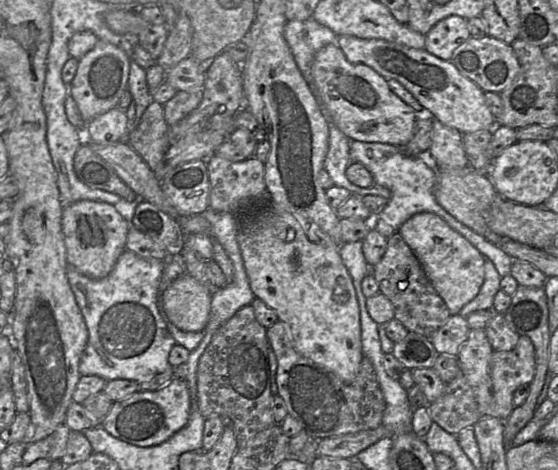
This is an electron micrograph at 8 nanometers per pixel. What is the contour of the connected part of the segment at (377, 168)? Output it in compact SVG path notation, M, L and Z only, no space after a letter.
M351 140L350 142L351 162L364 165L373 177L375 185L383 186L390 190L390 198L378 217L393 226L395 232L410 217L421 212L431 212L448 223L448 225L464 236L479 252L489 258L495 265L501 277L511 273L513 259L500 247L473 230L459 222L455 217L448 213L434 196L437 175L436 169L426 157L409 156L402 151L402 148L378 142L361 142Z

